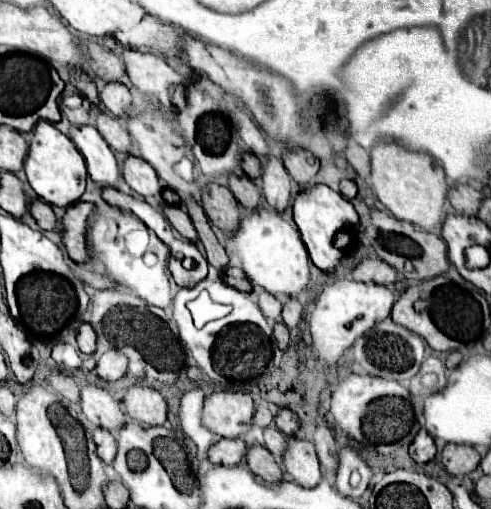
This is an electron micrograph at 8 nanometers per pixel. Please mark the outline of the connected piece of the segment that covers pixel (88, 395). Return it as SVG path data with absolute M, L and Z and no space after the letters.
M85 383L81 387L81 407L85 417L97 425L97 427L105 427L109 431L115 431L119 427L123 427L123 411L119 407L119 403L101 387Z

